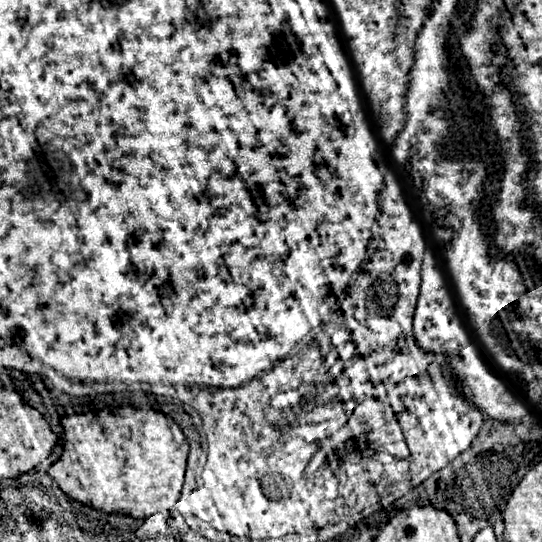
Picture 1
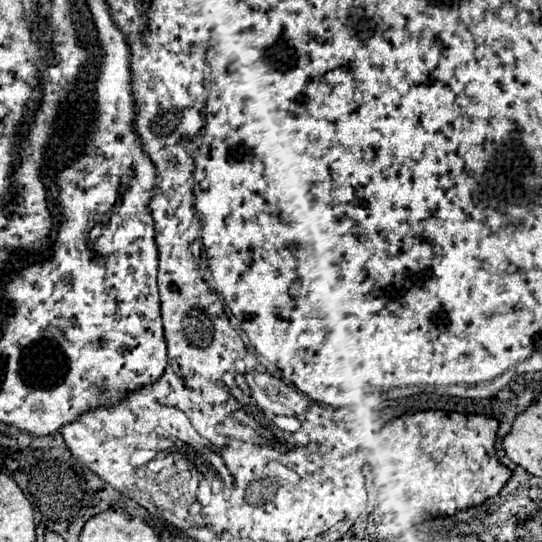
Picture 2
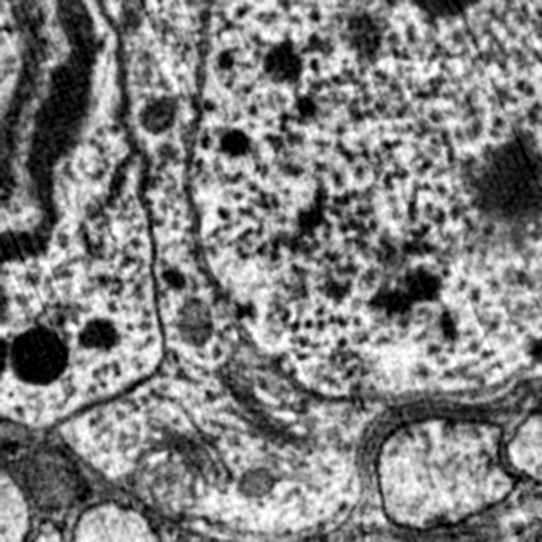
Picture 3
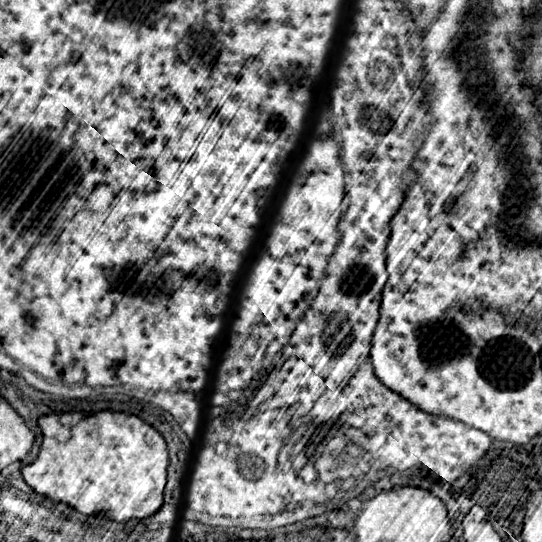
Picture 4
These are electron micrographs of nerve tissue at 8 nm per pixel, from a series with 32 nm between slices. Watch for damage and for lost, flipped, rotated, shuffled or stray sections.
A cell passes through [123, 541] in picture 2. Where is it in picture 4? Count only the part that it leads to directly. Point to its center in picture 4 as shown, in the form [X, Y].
[408, 522]

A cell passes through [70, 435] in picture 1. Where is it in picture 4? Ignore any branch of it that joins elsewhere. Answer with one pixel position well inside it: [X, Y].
[108, 464]

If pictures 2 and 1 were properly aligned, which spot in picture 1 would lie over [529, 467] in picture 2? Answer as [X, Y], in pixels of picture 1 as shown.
[29, 464]

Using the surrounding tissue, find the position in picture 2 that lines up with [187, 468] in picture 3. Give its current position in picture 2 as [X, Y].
[191, 477]

